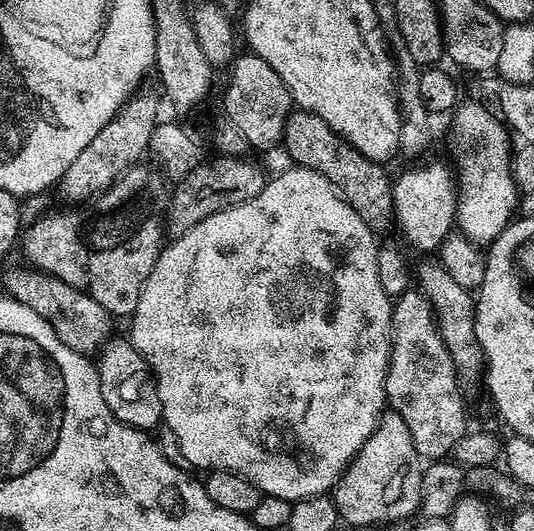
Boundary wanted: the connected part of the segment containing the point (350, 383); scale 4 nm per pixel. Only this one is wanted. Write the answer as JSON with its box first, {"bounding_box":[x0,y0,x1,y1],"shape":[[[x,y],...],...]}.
{"bounding_box":[128,168,392,503],"shape":[[[289,168],[279,177],[271,176],[252,199],[208,215],[186,233],[177,234],[174,242],[163,248],[142,284],[128,337],[154,372],[162,404],[162,420],[176,434],[188,466],[201,471],[227,469],[252,482],[259,493],[293,503],[312,495],[329,494],[378,426],[382,414],[387,412],[386,372],[390,366],[392,299],[384,287],[380,287],[380,270],[376,268],[380,245],[374,242],[375,230],[352,211],[332,182],[324,179],[318,170]]]}

